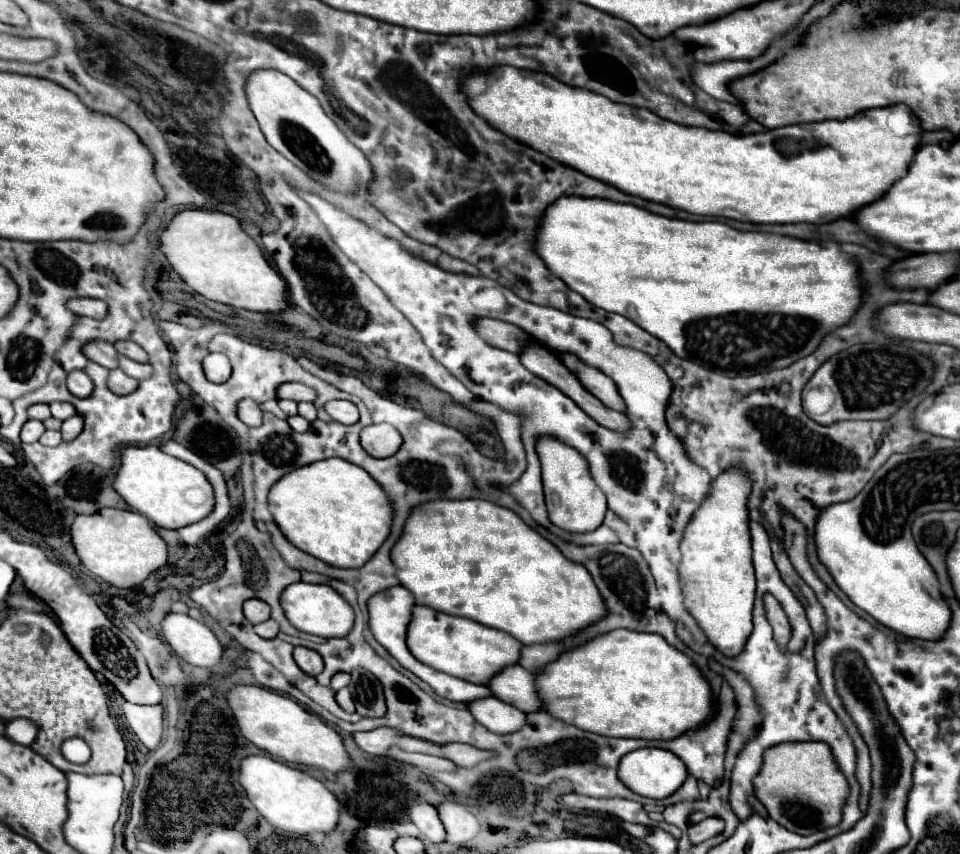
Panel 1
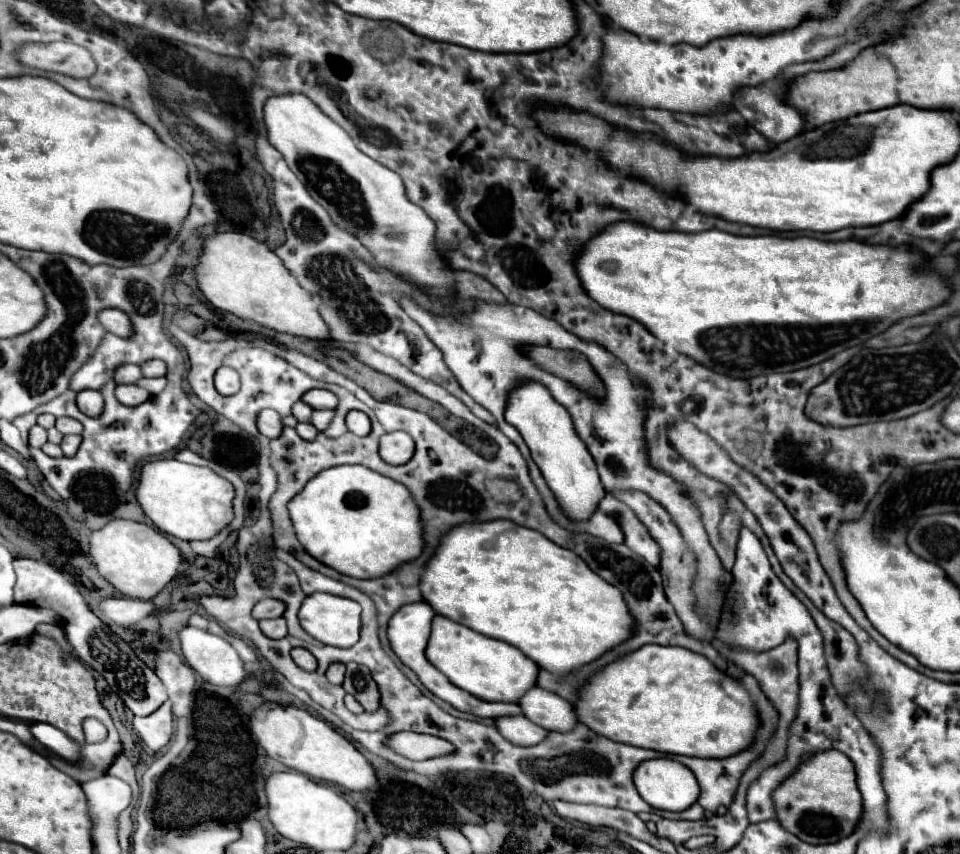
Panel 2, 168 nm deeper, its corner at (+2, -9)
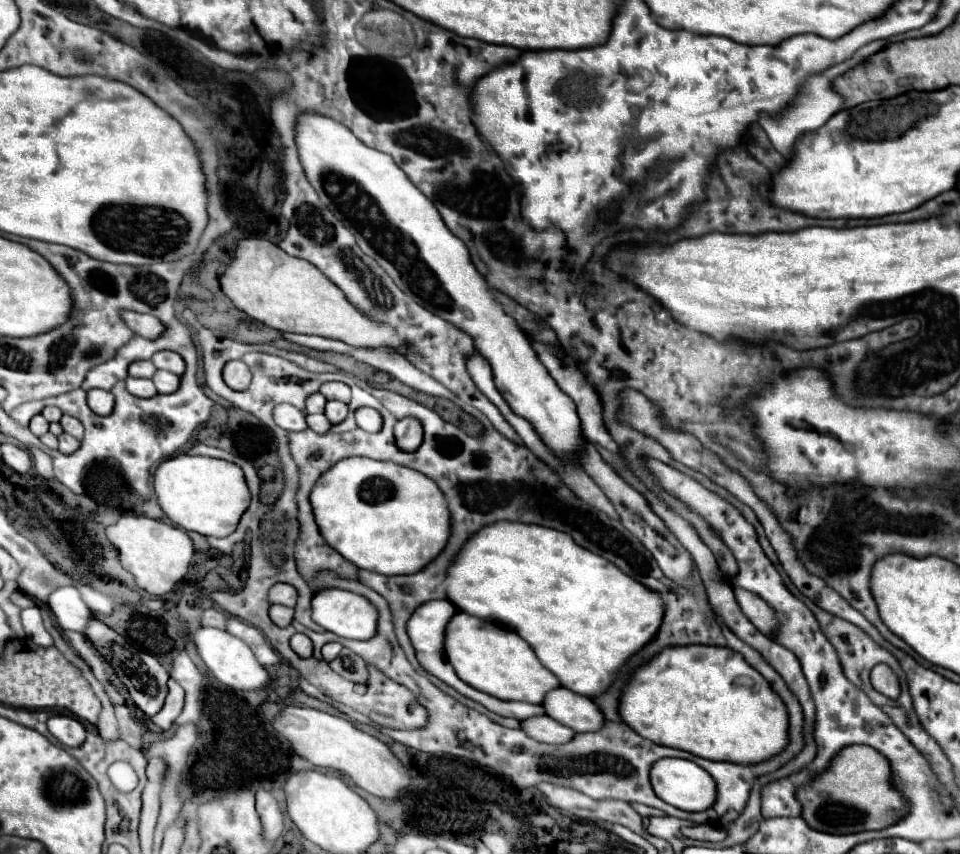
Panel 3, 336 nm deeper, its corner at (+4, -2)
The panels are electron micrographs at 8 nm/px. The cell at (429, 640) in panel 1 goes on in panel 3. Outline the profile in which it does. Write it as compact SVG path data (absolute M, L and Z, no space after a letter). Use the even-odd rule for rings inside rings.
M463 611L449 621L445 635L445 653L457 675L465 683L505 701L527 701L541 705L545 695L551 689L559 687L559 679L541 665L525 639L521 639L513 631L501 629L491 621L477 619Z

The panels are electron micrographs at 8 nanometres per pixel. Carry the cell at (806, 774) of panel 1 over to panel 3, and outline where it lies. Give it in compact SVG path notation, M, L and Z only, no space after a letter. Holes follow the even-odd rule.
M869 745L845 747L811 785L797 791L803 805L803 819L809 827L825 833L861 833L879 831L895 825L909 813L907 797L893 785L891 765L885 755Z

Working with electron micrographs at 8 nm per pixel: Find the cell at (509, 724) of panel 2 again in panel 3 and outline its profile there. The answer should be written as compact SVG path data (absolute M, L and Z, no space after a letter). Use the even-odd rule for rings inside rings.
M541 715L541 717L531 717L527 721L523 721L523 729L527 731L529 737L535 737L537 741L543 743L553 743L553 745L561 745L561 743L569 743L569 739L573 739L573 731L561 723L557 723L555 719Z

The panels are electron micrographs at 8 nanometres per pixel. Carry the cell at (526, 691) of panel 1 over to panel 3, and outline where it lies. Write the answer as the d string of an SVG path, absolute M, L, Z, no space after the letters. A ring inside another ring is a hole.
M565 687L549 691L549 695L543 701L543 707L549 717L571 727L577 733L599 731L601 723L605 723L601 709L589 697L573 693Z

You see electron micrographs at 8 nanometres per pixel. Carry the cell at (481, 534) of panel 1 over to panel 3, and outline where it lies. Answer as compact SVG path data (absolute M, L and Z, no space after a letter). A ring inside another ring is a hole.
M493 523L473 535L449 567L447 595L469 615L511 625L533 647L539 661L561 679L563 687L585 697L597 697L611 687L627 659L655 639L665 615L661 595L641 587L617 565L585 551L561 531L525 523Z

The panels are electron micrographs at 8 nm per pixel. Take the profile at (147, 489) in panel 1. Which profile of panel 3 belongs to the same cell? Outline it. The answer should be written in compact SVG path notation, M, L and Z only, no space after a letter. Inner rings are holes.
M177 455L159 465L155 471L155 493L159 499L159 505L167 513L167 517L179 525L185 531L197 531L201 535L213 535L213 537L227 537L237 529L237 523L241 515L247 511L251 503L251 493L245 483L245 475L241 467L235 463L229 463L225 459L213 459L213 457L191 457L191 455Z

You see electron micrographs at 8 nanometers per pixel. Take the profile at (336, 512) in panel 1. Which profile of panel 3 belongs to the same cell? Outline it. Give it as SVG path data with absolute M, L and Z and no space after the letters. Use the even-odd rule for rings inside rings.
M341 459L317 481L311 503L325 541L359 569L375 573L413 575L429 565L451 537L447 499L437 483L393 461Z

